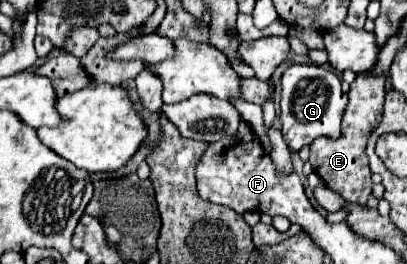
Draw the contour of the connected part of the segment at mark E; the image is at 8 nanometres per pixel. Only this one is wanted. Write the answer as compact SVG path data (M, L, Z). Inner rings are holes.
M361 74L355 78L349 90L349 104L343 116L343 128L339 140L315 140L311 144L311 166L319 174L319 178L335 192L339 192L345 200L365 204L367 196L373 190L371 182L371 170L365 156L365 146L369 140L369 134L377 128L383 112L385 102L385 74Z

